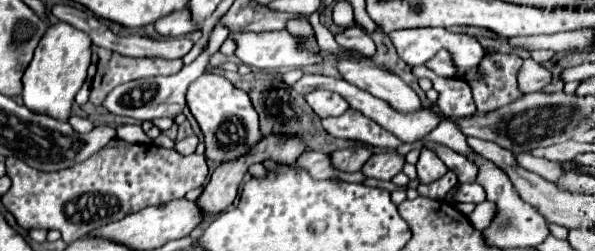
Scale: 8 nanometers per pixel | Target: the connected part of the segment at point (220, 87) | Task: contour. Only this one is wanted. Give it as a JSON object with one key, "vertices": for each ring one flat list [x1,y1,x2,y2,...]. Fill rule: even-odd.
{"vertices":[[204,73,200,79,196,79,188,87,186,101,188,101,188,107,194,115,194,119,198,121,198,125,204,133,208,159,212,159,212,161,236,159,236,157,248,153,250,147,262,139,262,133,258,129,258,113,254,111,250,97,244,91,236,89,222,75]]}

